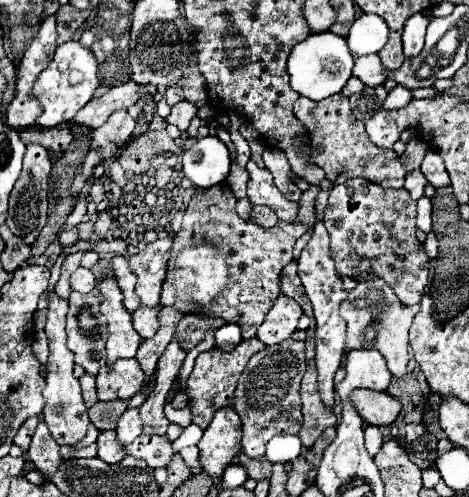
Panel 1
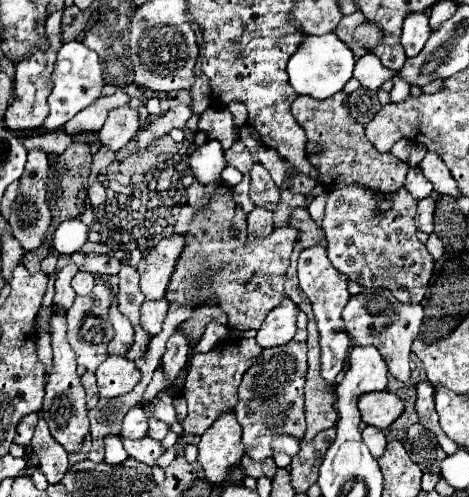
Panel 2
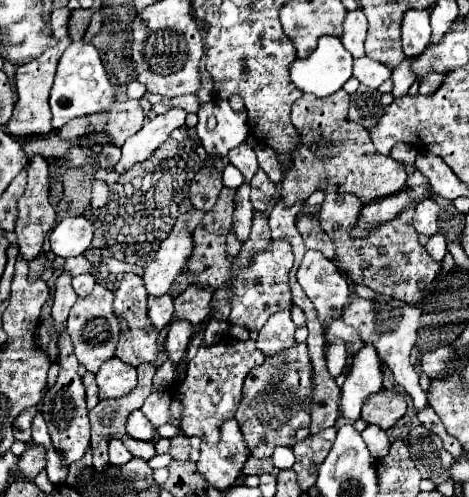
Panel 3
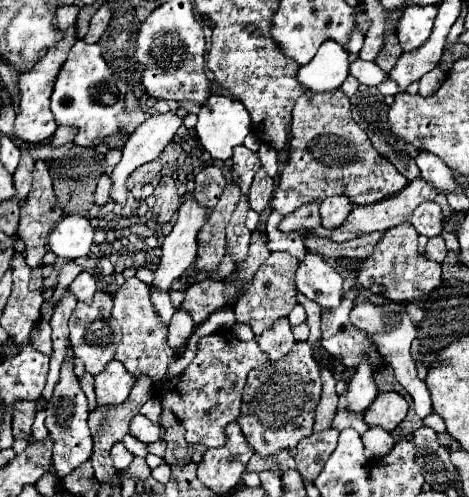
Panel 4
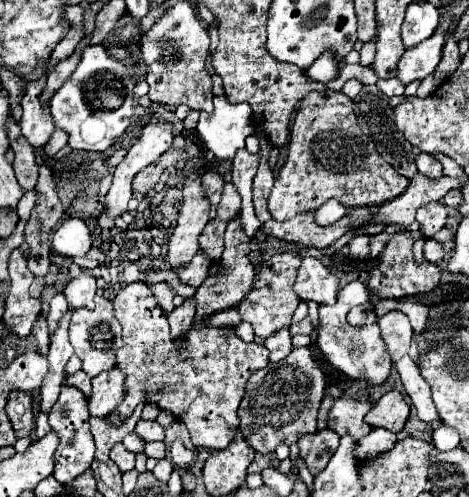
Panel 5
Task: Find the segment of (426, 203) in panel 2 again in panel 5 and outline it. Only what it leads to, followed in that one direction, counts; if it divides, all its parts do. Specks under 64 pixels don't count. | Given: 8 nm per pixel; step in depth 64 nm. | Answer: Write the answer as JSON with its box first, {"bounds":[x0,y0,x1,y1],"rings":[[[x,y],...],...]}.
{"bounds":[416,202,446,238],"rings":[[[440,202],[424,204],[424,208],[418,208],[416,212],[416,222],[420,224],[420,232],[426,238],[432,238],[446,224],[446,208]]]}

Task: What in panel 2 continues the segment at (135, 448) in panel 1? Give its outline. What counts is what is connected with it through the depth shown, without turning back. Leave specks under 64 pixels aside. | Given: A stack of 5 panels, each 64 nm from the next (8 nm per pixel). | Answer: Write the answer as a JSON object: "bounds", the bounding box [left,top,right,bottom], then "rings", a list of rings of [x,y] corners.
{"bounds":[122,436,166,466],"rings":[[[144,436],[144,438],[138,438],[138,440],[122,440],[122,442],[124,442],[128,456],[132,456],[132,458],[148,464],[148,466],[156,466],[158,458],[166,452],[162,448],[162,442],[152,440],[150,436]]]}

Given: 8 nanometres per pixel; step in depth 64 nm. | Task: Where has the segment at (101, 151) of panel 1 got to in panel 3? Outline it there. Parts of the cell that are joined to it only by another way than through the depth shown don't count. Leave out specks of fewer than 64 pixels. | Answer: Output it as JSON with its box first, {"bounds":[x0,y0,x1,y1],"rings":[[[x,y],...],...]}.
{"bounds":[104,100,144,148],"rings":[[[126,100],[126,102],[116,102],[112,112],[108,114],[108,128],[104,134],[110,138],[110,144],[122,148],[124,142],[142,128],[144,124],[144,114],[138,104],[138,100]]]}

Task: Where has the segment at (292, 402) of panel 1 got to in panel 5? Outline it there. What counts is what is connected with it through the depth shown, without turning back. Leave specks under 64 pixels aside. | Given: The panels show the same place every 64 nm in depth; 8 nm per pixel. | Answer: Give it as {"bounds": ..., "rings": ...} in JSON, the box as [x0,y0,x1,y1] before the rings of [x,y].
{"bounds":[238,348,326,454],"rings":[[[294,348],[284,360],[268,364],[250,376],[238,416],[246,442],[260,454],[274,452],[280,444],[292,446],[300,436],[316,432],[316,414],[324,398],[326,378],[312,358],[310,348]]]}

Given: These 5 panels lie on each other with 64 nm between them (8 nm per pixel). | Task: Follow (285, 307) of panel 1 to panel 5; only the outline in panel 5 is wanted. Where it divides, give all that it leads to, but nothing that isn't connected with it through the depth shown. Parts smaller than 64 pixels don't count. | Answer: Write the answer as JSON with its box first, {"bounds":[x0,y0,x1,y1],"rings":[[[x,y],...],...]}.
{"bounds":[264,328,292,362],"rings":[[[280,328],[280,332],[268,336],[264,340],[264,346],[270,350],[270,362],[278,362],[286,358],[292,350],[292,334],[288,328]]]}

